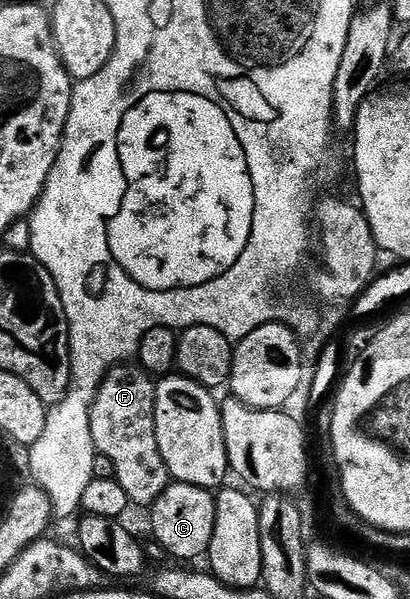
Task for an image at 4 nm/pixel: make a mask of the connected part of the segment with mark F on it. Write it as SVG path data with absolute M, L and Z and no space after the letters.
M124 363L122 365L116 365L105 375L105 379L99 385L97 395L91 403L91 410L89 413L89 431L93 435L93 443L95 444L96 454L105 459L109 459L109 463L113 463L113 471L115 472L115 481L121 483L121 488L125 490L125 495L129 495L132 506L149 507L154 503L161 495L161 491L165 491L165 487L170 485L173 478L169 467L165 467L165 459L161 459L161 447L157 447L157 431L155 430L155 387L156 382L153 380L152 374L145 372L138 364Z

